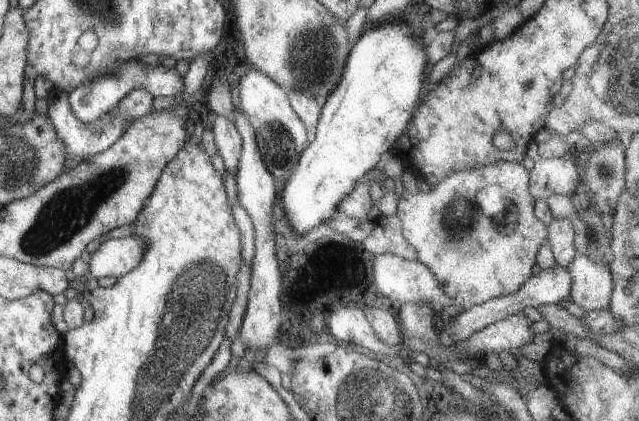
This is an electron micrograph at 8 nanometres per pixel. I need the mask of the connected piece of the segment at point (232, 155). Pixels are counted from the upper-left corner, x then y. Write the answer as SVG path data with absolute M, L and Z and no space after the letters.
M218 116L214 123L213 132L217 153L224 160L226 172L236 175L243 149L243 140L237 131L237 125Z

